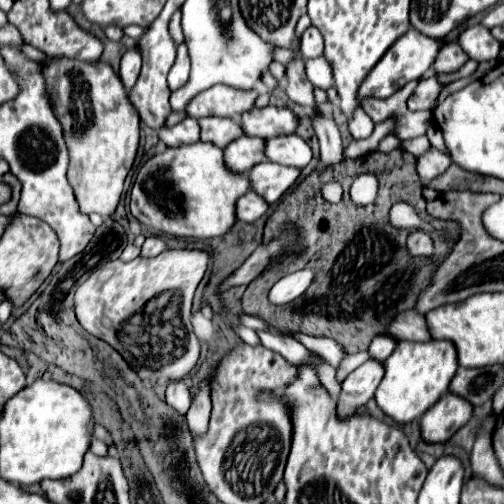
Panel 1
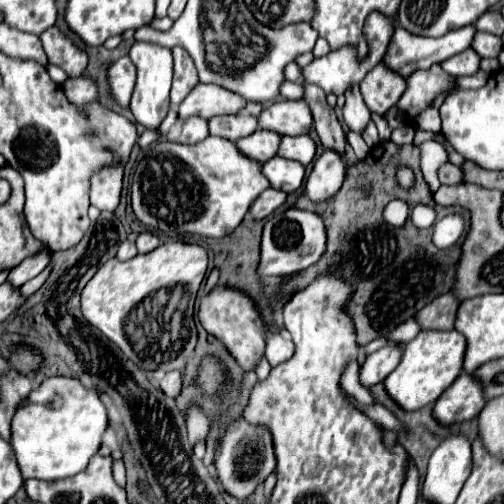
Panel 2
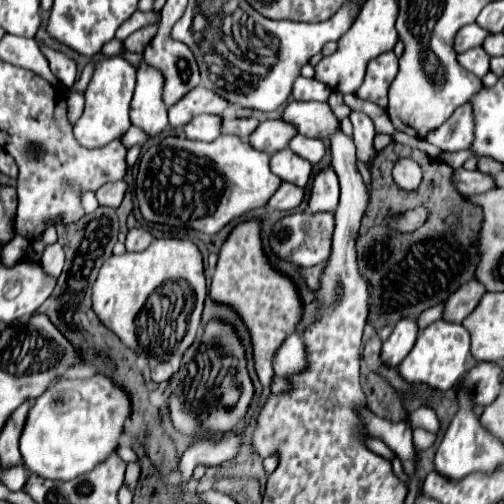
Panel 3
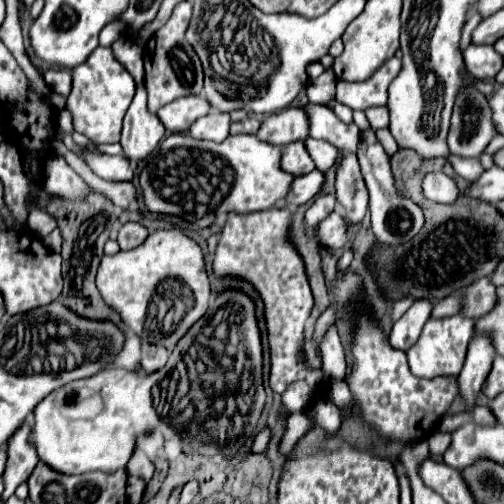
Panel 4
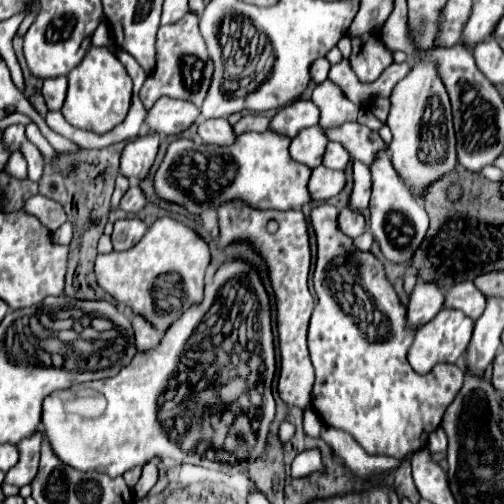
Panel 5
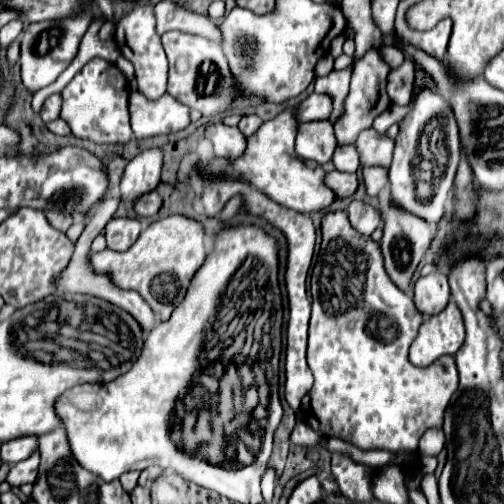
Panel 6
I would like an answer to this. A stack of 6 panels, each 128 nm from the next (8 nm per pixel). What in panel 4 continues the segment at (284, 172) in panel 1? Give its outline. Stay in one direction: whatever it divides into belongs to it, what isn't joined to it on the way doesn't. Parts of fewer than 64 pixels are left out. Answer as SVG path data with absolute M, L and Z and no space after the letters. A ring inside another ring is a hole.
M292 142L282 148L280 168L292 176L304 176L312 172L316 166L312 164L312 158L304 148L304 142Z

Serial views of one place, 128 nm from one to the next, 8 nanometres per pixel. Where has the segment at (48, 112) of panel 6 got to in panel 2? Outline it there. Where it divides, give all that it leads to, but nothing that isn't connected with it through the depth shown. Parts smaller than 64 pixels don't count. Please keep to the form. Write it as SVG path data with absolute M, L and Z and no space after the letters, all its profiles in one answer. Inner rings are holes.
M50 26L40 34L40 42L48 62L60 66L68 76L80 76L88 66L88 54L80 50L58 26Z

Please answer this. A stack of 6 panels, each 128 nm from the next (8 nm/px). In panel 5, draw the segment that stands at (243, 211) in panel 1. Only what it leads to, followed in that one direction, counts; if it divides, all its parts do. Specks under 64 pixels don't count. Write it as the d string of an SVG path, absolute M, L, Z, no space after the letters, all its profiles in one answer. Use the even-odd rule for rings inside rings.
M318 166L312 170L308 180L308 192L314 202L324 202L336 196L344 188L344 172Z

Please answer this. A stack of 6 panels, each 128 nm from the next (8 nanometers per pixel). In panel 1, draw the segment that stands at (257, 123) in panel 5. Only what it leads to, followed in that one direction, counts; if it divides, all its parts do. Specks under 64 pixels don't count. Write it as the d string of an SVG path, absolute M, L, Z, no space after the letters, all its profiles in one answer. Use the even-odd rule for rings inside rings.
M200 118L200 140L212 142L218 148L226 148L232 140L244 136L240 126L232 118Z

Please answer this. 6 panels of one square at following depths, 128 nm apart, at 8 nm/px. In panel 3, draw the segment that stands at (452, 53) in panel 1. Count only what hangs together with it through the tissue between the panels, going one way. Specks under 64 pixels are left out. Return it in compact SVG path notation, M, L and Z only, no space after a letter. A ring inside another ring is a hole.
M476 46L476 48L468 50L468 52L458 54L456 60L458 60L458 64L462 68L466 68L472 74L476 74L478 78L482 78L488 72L488 68L490 68L490 56L480 46Z

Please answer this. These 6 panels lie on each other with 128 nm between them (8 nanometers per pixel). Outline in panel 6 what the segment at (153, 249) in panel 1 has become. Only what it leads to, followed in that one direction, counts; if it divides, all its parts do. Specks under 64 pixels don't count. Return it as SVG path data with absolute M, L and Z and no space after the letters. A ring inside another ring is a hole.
M112 218L106 226L106 242L110 250L124 252L140 236L140 222L136 218Z

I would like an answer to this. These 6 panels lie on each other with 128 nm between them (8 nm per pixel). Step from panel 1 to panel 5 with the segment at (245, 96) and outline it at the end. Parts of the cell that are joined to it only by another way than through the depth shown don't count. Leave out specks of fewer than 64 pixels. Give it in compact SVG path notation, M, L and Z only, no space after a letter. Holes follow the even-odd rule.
M160 98L146 116L146 126L158 134L182 134L198 118L200 108L188 100Z

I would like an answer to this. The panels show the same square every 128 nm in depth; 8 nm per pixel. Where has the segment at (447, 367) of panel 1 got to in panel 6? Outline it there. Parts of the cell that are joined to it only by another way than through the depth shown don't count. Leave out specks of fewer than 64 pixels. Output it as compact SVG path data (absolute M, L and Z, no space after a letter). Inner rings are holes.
M454 300L436 316L430 316L420 326L416 340L410 346L410 362L414 366L430 366L440 356L454 356L464 344L464 322Z

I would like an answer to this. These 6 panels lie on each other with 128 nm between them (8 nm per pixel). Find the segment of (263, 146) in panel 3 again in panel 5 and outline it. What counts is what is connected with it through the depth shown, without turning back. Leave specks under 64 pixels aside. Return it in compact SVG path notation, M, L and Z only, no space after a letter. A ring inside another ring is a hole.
M296 100L276 112L276 116L270 120L270 130L280 136L294 138L300 130L318 126L318 120L320 110L312 100Z

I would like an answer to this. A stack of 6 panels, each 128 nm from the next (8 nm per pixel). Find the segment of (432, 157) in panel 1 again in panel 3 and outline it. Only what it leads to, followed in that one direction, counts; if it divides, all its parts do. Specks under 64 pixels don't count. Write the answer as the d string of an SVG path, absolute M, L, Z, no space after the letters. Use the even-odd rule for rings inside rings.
M456 168L452 174L452 184L462 196L468 194L480 194L486 192L488 188L494 188L494 180L490 176L484 176L482 172L470 172L466 168Z

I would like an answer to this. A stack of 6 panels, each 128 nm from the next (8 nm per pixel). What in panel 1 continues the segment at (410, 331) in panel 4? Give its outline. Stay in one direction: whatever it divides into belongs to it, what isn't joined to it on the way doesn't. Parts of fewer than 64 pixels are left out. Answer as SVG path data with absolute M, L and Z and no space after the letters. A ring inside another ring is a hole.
M368 360L360 368L356 368L348 378L342 382L342 392L338 398L336 414L346 420L358 412L358 408L366 406L370 398L374 398L374 392L380 384L380 376L384 372L382 362Z

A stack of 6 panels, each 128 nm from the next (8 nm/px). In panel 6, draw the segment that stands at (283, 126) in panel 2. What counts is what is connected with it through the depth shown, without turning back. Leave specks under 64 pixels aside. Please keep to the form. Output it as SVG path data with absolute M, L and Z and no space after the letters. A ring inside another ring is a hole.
M374 128L362 130L356 140L362 166L390 166L392 162L392 144L394 140L386 134L376 134Z

